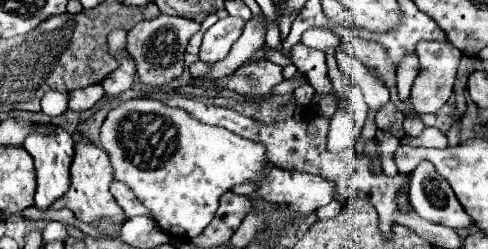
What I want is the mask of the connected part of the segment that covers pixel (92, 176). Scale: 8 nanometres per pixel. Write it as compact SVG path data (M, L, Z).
M74 132L72 138L74 138L74 160L70 166L70 188L68 188L66 196L62 196L62 200L56 200L52 204L52 208L56 208L56 210L70 208L78 220L88 222L88 224L98 220L100 216L112 218L114 222L124 222L126 216L108 190L108 184L112 182L112 168L108 162L108 154L102 148L94 146L90 142L90 138L82 132Z

